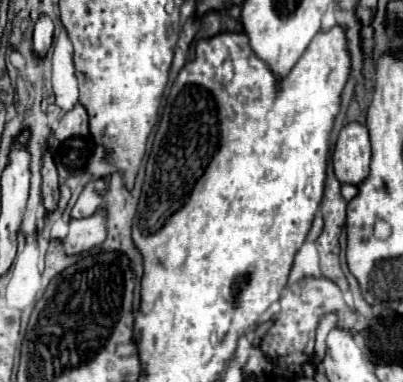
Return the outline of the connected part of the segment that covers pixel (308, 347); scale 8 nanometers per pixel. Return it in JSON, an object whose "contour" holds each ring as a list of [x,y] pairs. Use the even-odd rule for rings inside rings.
{"contour":[[[305,277],[289,287],[283,289],[283,295],[279,299],[279,309],[277,313],[271,317],[275,321],[275,325],[267,331],[267,335],[261,341],[261,351],[273,361],[273,363],[309,363],[313,357],[313,347],[315,347],[315,333],[317,333],[317,325],[319,319],[327,313],[337,313],[337,325],[339,329],[351,331],[353,335],[357,335],[357,311],[353,311],[345,301],[343,301],[343,293],[341,289],[331,283],[329,279],[323,277]]]}

